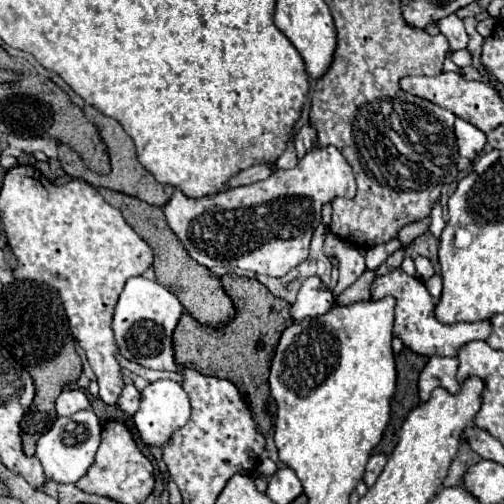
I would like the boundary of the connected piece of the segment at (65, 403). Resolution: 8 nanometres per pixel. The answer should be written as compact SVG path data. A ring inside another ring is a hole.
M65 389L59 393L57 401L55 401L55 411L57 415L73 415L81 409L89 407L89 399L85 395L85 391L81 389Z

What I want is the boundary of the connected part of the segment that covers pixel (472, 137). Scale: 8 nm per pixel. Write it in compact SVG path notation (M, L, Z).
M455 119L455 135L457 135L457 145L459 145L459 155L471 161L483 151L487 143L485 133L463 119Z

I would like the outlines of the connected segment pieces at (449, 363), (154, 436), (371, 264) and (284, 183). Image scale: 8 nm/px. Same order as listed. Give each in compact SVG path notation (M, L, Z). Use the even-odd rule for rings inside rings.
M431 357L419 375L419 399L427 401L435 387L443 387L449 393L459 393L461 385L455 379L457 367L457 357Z
M163 379L163 381L149 383L141 391L141 405L139 405L139 411L133 415L133 423L135 423L135 429L145 445L161 447L171 439L173 431L177 431L181 425L185 425L189 421L189 413L191 413L189 397L183 391L183 387L175 381Z
M393 239L393 241L385 243L385 245L375 245L375 247L367 249L367 255L365 255L367 271L375 271L375 269L379 269L379 265L385 263L385 259L387 259L393 251L397 251L399 247L401 247L399 239Z
M335 147L311 149L293 169L275 169L269 179L233 187L217 195L207 195L201 199L189 199L179 189L175 189L173 197L163 205L165 219L173 233L179 237L187 253L203 267L241 267L253 273L263 273L271 277L283 277L293 267L305 261L309 255L309 241L313 237L315 227L321 223L321 205L333 201L335 197L351 199L355 197L355 177L353 169L345 161L345 157Z

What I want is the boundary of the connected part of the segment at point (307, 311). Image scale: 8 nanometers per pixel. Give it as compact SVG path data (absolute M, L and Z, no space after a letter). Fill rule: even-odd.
M309 277L303 281L297 301L291 307L291 317L295 321L301 321L305 317L319 317L325 315L333 307L333 295L331 291L319 281L319 277Z

